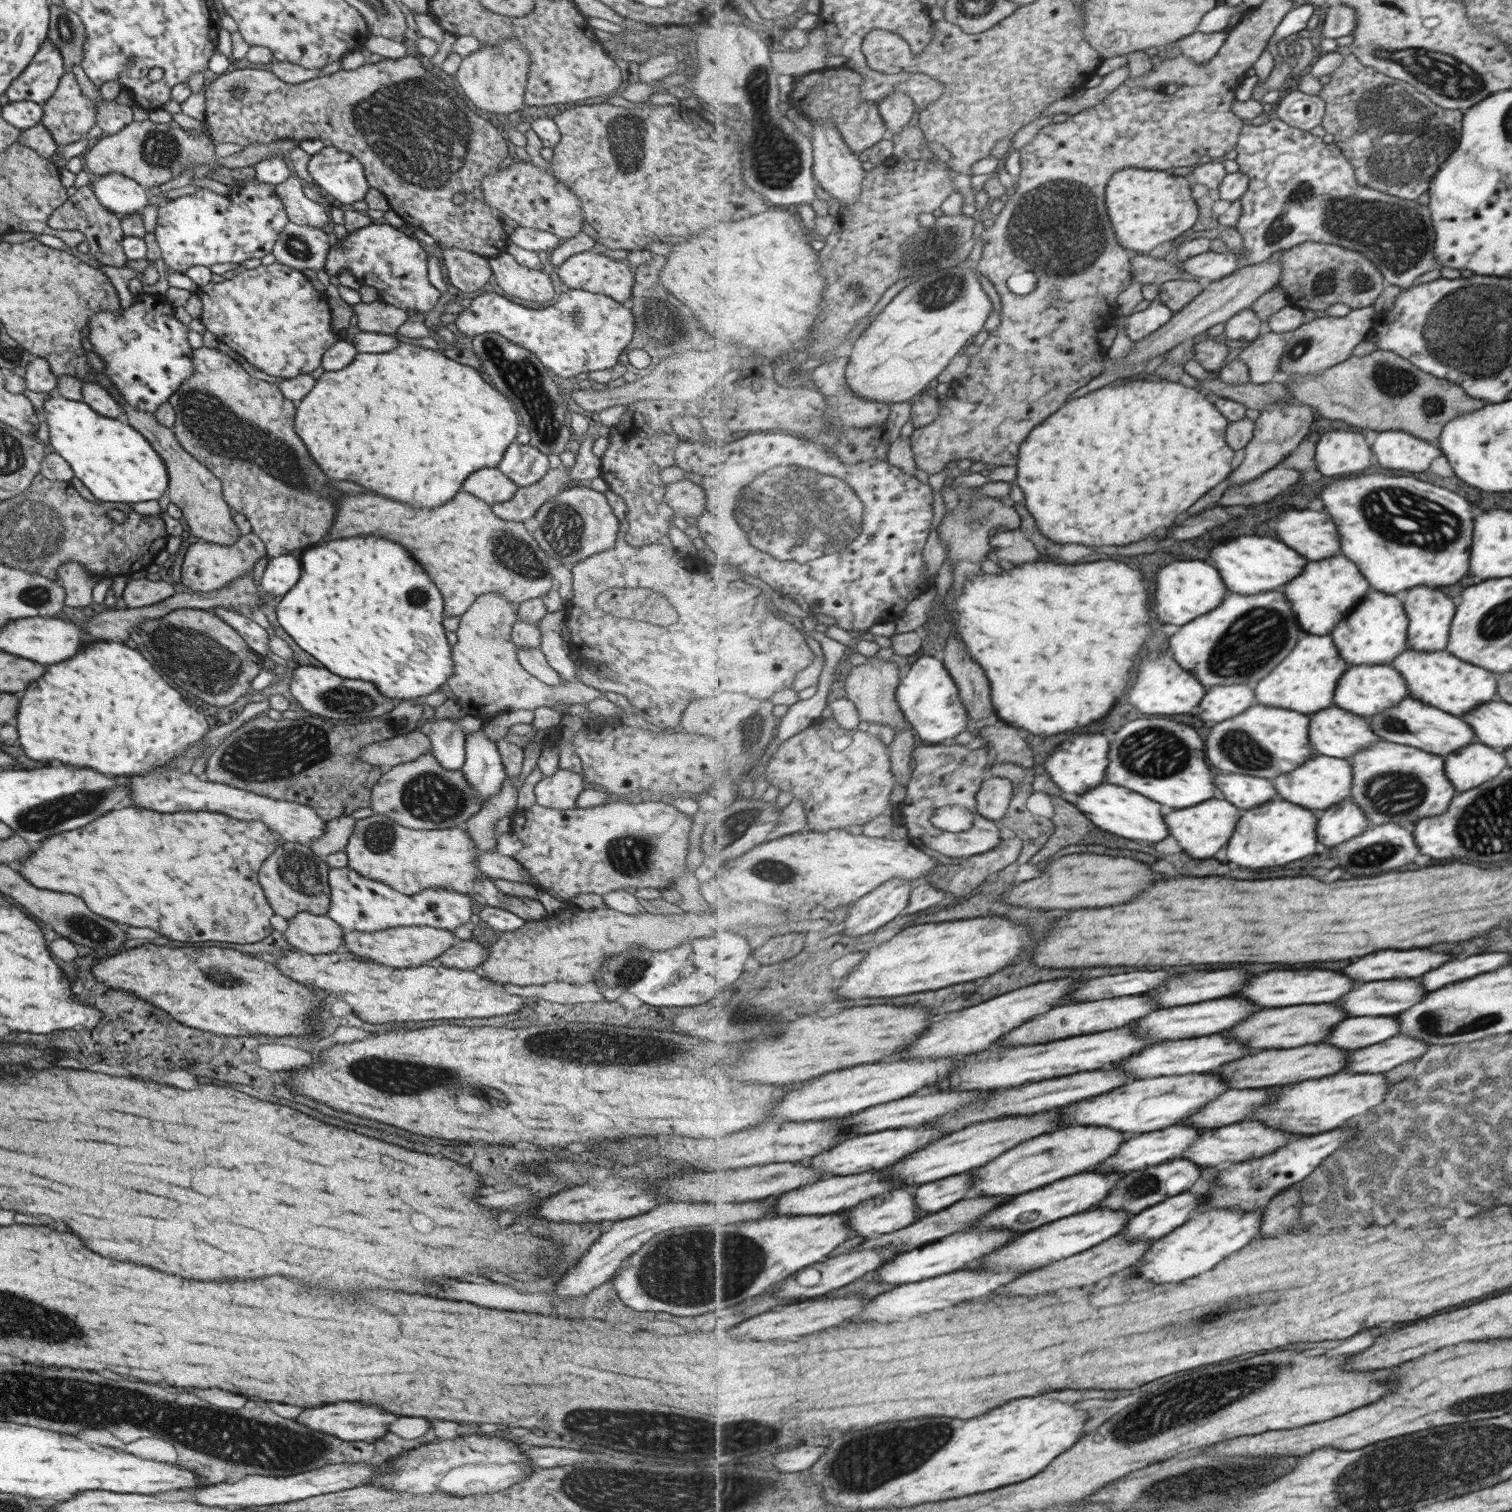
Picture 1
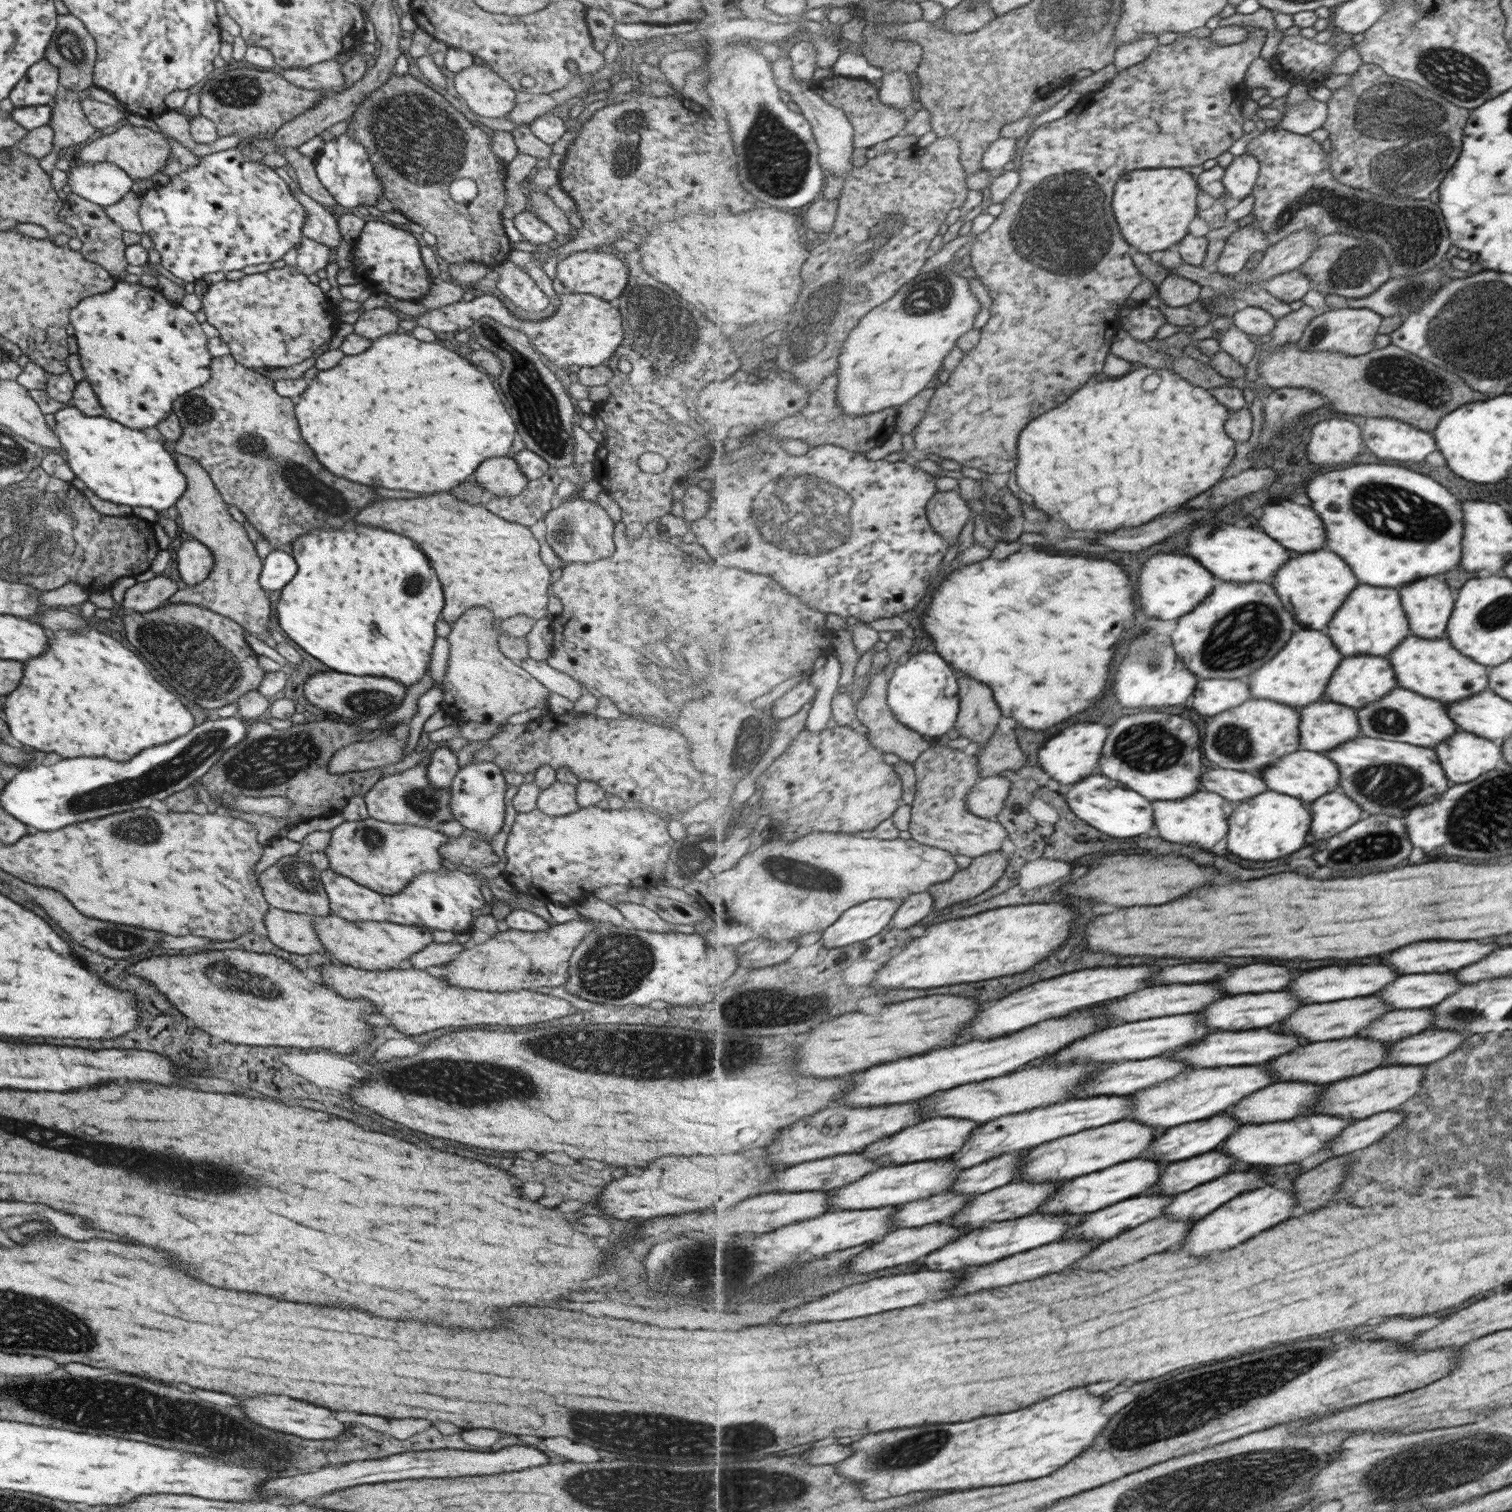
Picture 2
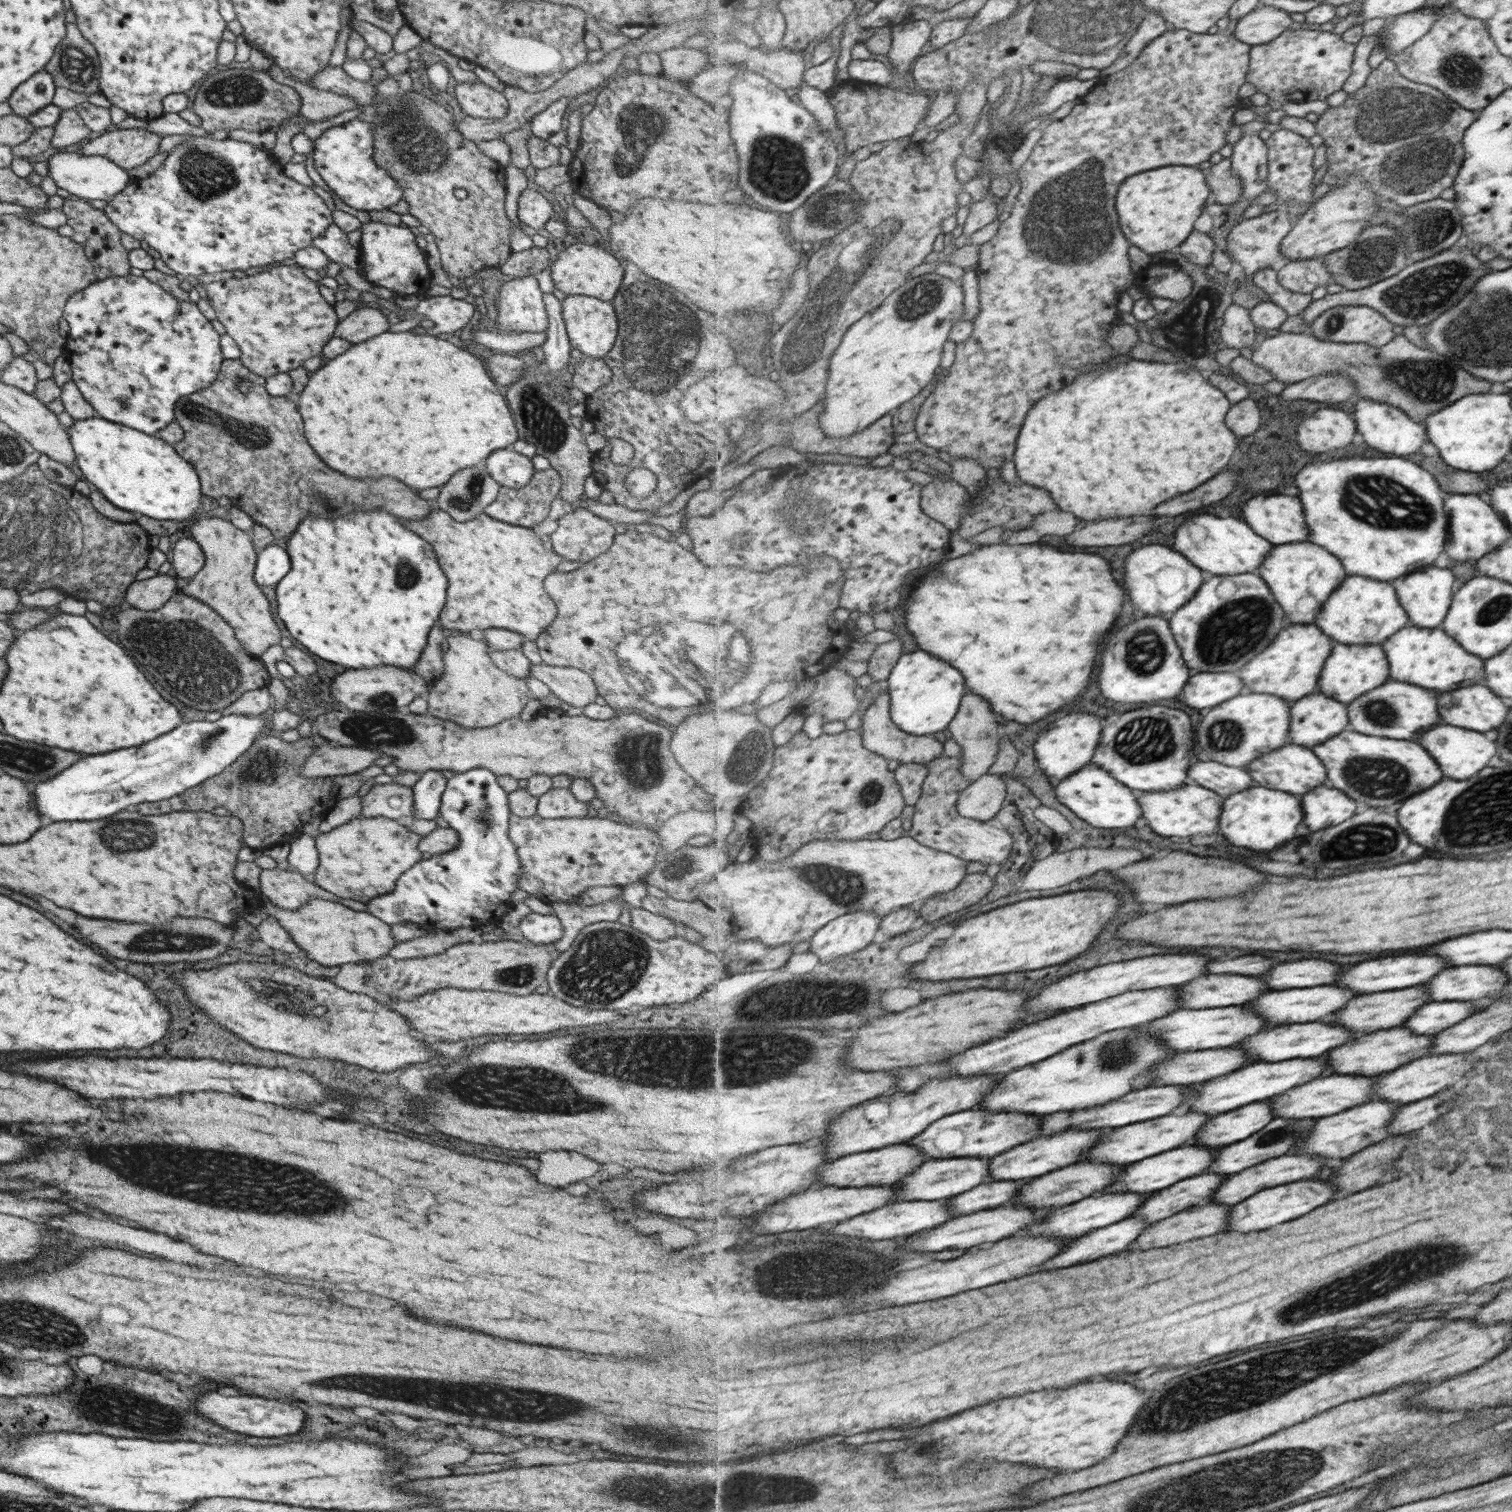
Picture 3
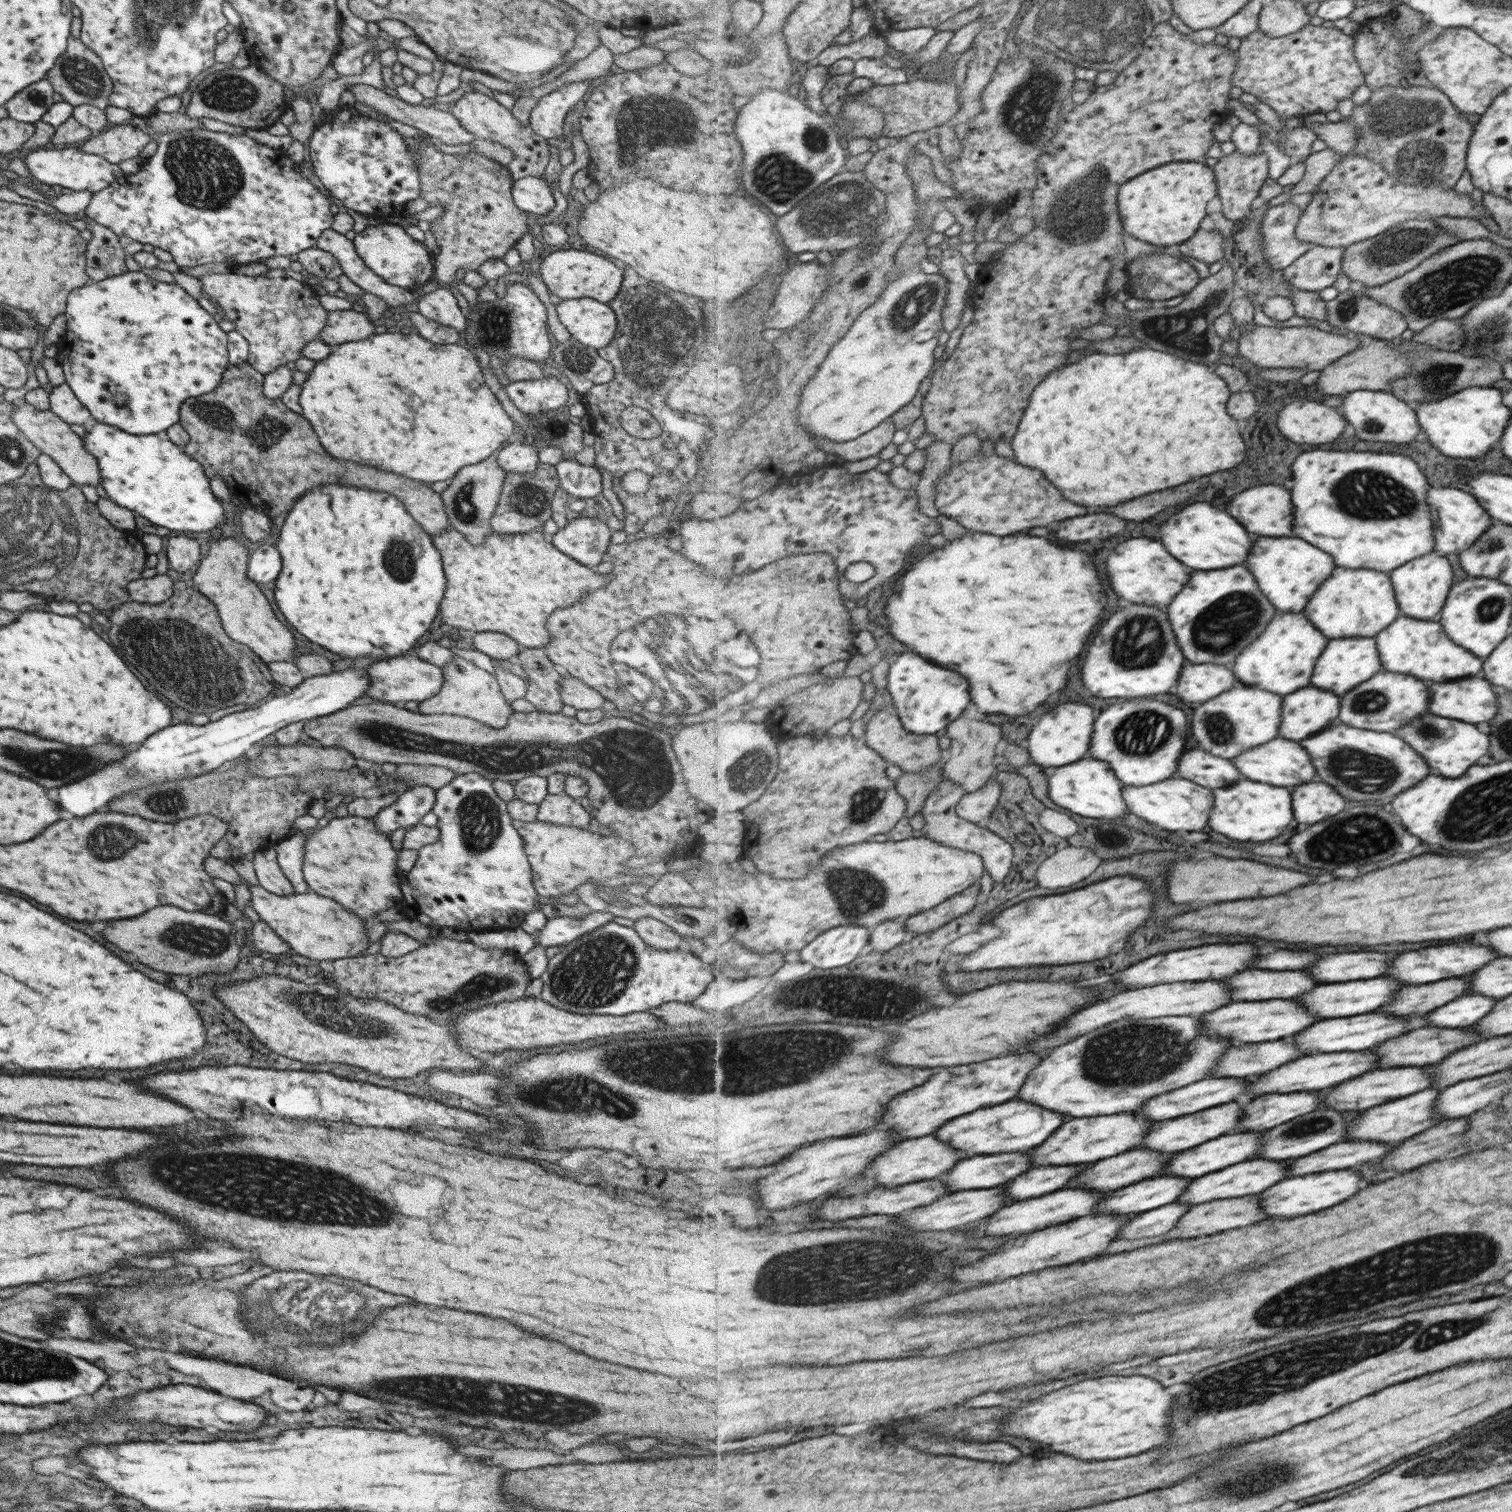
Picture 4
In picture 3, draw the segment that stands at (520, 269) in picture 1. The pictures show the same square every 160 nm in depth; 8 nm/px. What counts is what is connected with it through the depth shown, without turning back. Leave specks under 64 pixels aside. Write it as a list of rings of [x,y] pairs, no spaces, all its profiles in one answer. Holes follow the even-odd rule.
[[[514,277],[499,285],[497,326],[500,330],[542,332],[548,325],[535,277]]]

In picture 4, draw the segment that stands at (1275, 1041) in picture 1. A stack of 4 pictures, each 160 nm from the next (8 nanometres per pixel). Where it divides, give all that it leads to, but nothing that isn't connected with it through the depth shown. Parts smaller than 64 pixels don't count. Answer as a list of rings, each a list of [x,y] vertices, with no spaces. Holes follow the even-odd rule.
[[[1447,978],[1445,982],[1433,982],[1429,986],[1403,986],[1401,994],[1395,994],[1379,1014],[1392,1016],[1416,1016],[1435,1010],[1439,1006],[1453,1002],[1458,996],[1471,994],[1469,982],[1459,978]]]

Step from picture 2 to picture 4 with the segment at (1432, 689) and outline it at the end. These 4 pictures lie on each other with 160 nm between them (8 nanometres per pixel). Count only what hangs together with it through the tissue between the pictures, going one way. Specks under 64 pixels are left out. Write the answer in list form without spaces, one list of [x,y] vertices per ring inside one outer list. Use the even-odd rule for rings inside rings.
[[[1398,615],[1391,625],[1381,630],[1376,636],[1377,650],[1381,650],[1381,662],[1385,662],[1385,670],[1409,674],[1413,678],[1431,680],[1431,682],[1443,682],[1443,680],[1455,680],[1473,676],[1481,670],[1481,660],[1475,658],[1464,647],[1454,643],[1436,620],[1415,620],[1410,616]]]

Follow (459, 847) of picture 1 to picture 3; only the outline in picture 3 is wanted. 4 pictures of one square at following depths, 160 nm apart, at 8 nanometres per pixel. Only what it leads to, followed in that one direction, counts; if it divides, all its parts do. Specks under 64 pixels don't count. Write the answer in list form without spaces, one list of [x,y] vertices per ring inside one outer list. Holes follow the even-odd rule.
[[[382,816],[359,817],[350,820],[334,827],[329,832],[319,833],[314,837],[314,845],[318,852],[318,865],[315,872],[311,874],[313,884],[339,898],[357,900],[363,904],[375,897],[384,898],[394,889],[397,878],[421,860],[421,851],[418,849],[418,842],[421,839],[420,834],[406,827],[405,821],[394,821]]]

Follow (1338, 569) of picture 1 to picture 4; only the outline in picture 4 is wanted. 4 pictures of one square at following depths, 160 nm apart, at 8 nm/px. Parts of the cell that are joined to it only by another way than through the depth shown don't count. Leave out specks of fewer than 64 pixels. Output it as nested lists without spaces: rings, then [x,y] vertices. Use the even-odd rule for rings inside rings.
[[[1259,538],[1257,550],[1253,550],[1253,558],[1249,558],[1249,566],[1253,574],[1257,574],[1257,582],[1261,582],[1261,590],[1269,594],[1269,600],[1283,612],[1303,612],[1315,592],[1323,586],[1323,582],[1333,574],[1335,560],[1332,554],[1325,554],[1321,548],[1305,542],[1303,538]]]

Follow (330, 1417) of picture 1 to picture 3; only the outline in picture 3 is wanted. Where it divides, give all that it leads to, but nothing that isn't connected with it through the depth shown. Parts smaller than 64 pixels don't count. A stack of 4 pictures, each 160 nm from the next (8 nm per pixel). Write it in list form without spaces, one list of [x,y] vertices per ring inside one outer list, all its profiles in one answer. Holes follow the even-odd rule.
[[[207,1392],[197,1398],[197,1410],[213,1420],[215,1424],[229,1428],[239,1434],[247,1436],[259,1436],[259,1438],[269,1438],[269,1436],[283,1436],[283,1434],[297,1434],[303,1428],[303,1412],[299,1408],[281,1404],[277,1400],[267,1400],[259,1396],[219,1396],[217,1392]]]

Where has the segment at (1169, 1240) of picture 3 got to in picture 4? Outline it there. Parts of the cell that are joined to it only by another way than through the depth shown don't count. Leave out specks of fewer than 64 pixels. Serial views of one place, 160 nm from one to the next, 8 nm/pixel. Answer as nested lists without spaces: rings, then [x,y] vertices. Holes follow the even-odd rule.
[[[1252,1194],[1193,1205],[1192,1209],[1175,1225],[1177,1238],[1189,1239],[1197,1236],[1201,1238],[1207,1234],[1224,1233],[1231,1228],[1241,1228],[1259,1222],[1267,1218],[1266,1212],[1261,1210],[1260,1202],[1260,1195]]]

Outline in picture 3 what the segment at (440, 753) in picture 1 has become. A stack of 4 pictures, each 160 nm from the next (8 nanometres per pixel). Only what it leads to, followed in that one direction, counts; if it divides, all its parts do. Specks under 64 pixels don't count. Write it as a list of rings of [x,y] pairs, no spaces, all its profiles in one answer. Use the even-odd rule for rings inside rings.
[[[426,770],[412,786],[415,819],[431,820],[434,818],[444,791],[446,780],[440,771]]]

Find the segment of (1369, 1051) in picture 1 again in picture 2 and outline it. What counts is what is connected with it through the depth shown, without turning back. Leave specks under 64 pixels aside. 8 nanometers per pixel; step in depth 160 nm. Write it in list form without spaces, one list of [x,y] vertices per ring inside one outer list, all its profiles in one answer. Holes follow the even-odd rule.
[[[1429,1028],[1409,1038],[1390,1043],[1387,1065],[1424,1065],[1447,1057],[1467,1035],[1441,1028]]]

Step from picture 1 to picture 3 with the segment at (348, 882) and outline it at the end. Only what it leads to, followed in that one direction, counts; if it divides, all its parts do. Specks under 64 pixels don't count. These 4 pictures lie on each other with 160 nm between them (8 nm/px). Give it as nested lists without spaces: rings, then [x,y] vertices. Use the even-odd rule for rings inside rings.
[[[473,767],[446,780],[438,811],[441,818],[447,822],[447,826],[458,834],[458,846],[416,862],[397,878],[394,889],[386,897],[375,897],[364,902],[365,910],[385,924],[414,922],[425,931],[497,925],[501,916],[512,906],[509,894],[518,889],[516,880],[520,873],[515,845],[508,837],[510,810],[506,792],[498,785],[496,776],[489,770]]]

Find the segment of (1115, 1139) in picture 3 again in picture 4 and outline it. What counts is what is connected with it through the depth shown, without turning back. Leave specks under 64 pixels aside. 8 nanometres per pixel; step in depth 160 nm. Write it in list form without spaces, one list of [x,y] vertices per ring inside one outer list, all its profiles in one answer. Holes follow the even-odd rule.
[[[1231,1102],[1222,1104],[1221,1106],[1214,1106],[1207,1110],[1201,1110],[1196,1114],[1189,1114],[1187,1116],[1180,1116],[1172,1120],[1157,1121],[1153,1123],[1153,1128],[1147,1134],[1147,1138],[1143,1140],[1141,1148],[1150,1148],[1150,1150],[1161,1150],[1162,1152],[1180,1152],[1189,1150],[1203,1144],[1204,1142],[1212,1141],[1219,1138],[1219,1136],[1229,1135],[1235,1132],[1239,1123],[1242,1121],[1242,1110],[1238,1102]]]

